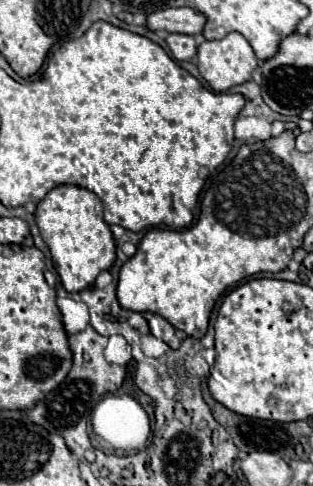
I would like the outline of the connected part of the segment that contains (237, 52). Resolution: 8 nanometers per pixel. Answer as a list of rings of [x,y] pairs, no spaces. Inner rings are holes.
[[[230,33],[218,41],[202,41],[196,57],[202,79],[216,93],[250,81],[258,67],[250,43],[240,33]]]

